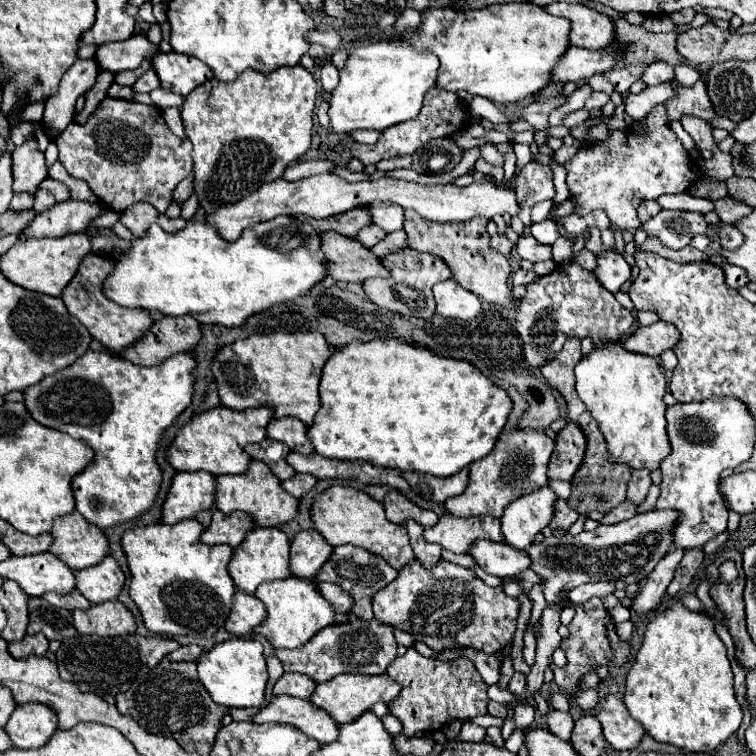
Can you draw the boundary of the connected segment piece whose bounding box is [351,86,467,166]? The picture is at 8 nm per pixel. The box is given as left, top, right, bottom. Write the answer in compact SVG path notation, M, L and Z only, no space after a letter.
M433 86L427 96L425 96L425 104L419 112L419 118L415 120L407 120L403 124L395 124L395 128L387 128L387 132L381 132L379 142L369 146L369 144L353 144L351 146L351 154L355 158L359 158L365 166L367 164L377 164L385 158L393 158L393 156L403 156L403 154L411 154L417 148L421 148L427 140L431 138L445 138L445 136L453 136L459 130L465 130L465 122L467 122L467 110L461 106L457 94L447 92L439 86Z

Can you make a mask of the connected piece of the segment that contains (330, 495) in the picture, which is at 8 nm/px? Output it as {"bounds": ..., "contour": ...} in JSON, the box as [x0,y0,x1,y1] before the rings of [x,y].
{"bounds":[311,486,415,570],"contour":[[[331,486],[327,488],[321,496],[315,498],[311,506],[315,530],[327,538],[331,546],[341,546],[341,544],[353,544],[359,548],[365,548],[381,558],[385,558],[395,570],[401,570],[409,562],[415,560],[407,530],[403,526],[391,524],[385,518],[385,508],[381,502],[373,500],[365,492],[359,492],[351,486]]]}

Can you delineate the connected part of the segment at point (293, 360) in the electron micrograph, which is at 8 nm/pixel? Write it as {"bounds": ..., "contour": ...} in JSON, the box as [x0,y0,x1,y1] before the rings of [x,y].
{"bounds":[213,332,331,426],"contour":[[[321,332],[249,336],[245,340],[235,340],[217,352],[213,358],[213,376],[227,408],[247,410],[269,406],[275,410],[275,418],[295,416],[311,426],[321,408],[319,380],[329,356],[331,348]]]}

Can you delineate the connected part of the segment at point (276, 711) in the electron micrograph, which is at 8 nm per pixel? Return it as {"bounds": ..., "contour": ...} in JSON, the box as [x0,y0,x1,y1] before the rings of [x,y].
{"bounds":[253,696,339,744],"contour":[[[295,696],[271,698],[253,718],[255,724],[291,724],[313,736],[321,744],[331,744],[339,738],[339,724],[311,700]]]}

